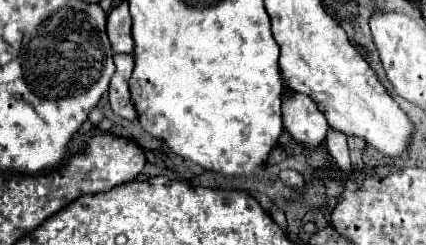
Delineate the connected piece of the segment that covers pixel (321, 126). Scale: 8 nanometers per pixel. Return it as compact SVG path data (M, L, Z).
M291 92L291 96L283 98L283 118L285 130L311 152L309 162L313 166L325 166L331 162L331 156L323 154L321 150L321 142L325 140L329 124L309 96Z

